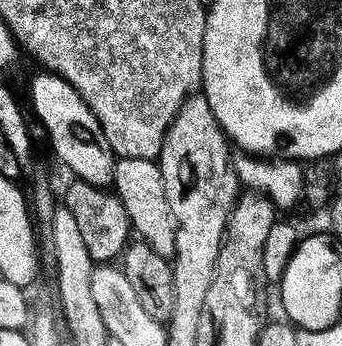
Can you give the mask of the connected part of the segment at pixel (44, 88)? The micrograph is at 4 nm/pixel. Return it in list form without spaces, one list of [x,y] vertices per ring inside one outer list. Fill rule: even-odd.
[[[39,71],[39,76],[30,84],[30,100],[40,123],[46,127],[46,136],[54,147],[54,152],[74,171],[79,180],[95,186],[106,186],[114,179],[114,161],[104,130],[92,114],[92,110],[80,98],[80,94],[64,78],[53,72]]]

